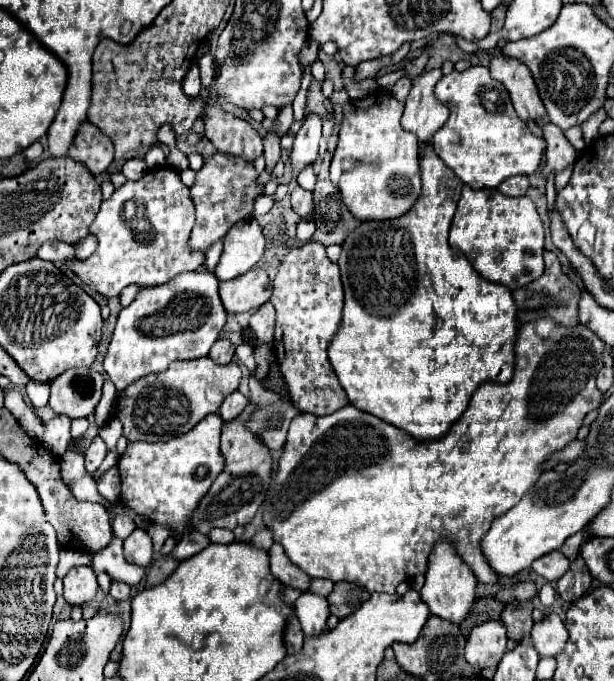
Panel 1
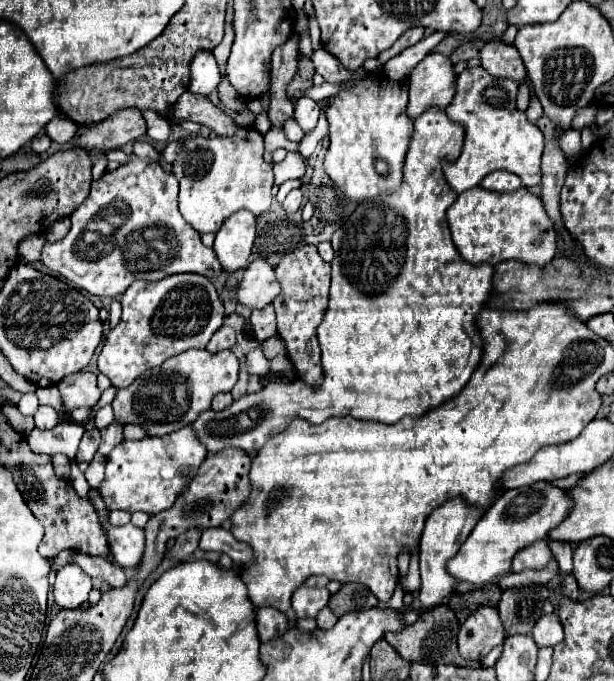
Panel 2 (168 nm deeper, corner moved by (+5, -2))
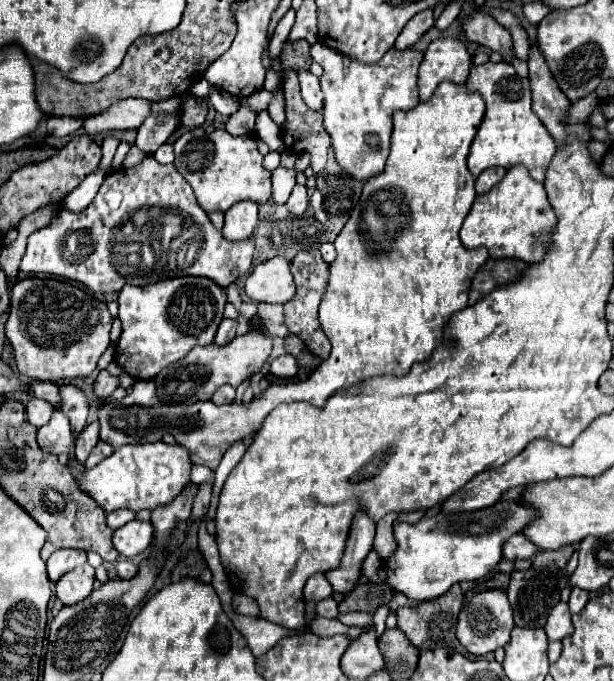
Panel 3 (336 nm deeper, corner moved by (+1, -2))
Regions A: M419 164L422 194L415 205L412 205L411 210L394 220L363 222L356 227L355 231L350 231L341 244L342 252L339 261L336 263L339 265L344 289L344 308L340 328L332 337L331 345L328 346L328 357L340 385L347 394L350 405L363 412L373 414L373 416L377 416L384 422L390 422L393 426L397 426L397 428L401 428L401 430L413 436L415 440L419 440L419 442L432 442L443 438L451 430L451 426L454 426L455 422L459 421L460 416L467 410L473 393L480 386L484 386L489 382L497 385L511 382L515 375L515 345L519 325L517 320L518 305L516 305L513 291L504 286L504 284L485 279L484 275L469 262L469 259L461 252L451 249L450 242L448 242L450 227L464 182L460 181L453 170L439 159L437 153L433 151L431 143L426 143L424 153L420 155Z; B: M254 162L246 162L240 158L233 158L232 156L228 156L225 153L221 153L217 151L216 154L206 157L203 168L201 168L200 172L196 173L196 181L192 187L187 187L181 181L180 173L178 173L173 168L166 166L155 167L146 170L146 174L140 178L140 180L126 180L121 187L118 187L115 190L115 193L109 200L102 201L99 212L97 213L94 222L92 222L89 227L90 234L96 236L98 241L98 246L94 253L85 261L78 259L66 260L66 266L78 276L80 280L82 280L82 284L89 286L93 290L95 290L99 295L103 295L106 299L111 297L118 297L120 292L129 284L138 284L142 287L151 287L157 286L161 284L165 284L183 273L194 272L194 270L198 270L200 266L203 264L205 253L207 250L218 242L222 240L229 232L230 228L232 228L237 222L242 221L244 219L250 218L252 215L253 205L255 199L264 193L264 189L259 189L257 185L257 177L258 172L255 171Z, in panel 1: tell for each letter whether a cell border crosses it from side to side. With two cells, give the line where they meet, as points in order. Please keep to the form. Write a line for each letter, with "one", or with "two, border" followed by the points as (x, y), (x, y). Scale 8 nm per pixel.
A: one
B: two, border (190, 187), (190, 197), (195, 209), (195, 220), (187, 243), (193, 249), (204, 253)

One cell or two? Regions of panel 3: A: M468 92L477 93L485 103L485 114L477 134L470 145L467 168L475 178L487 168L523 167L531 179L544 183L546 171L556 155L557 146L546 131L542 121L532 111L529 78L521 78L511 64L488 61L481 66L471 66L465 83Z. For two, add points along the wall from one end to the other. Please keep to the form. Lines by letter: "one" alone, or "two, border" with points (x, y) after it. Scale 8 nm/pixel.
A: one

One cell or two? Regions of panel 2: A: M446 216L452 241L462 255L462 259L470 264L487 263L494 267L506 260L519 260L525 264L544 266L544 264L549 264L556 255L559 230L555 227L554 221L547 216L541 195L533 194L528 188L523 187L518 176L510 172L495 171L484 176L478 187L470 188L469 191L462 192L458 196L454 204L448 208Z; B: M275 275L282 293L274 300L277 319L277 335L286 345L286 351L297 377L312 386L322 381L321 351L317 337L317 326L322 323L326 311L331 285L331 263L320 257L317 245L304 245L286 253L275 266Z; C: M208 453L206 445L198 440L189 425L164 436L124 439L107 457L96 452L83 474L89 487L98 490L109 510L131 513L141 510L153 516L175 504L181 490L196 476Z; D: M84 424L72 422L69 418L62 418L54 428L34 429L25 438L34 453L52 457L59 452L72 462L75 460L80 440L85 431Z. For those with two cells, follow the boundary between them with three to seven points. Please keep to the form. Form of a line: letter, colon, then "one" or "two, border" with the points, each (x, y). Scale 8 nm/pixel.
A: two, border (479, 185), (493, 191), (514, 191), (519, 187), (523, 187)
B: one
C: two, border (107, 457), (103, 479), (97, 488)
D: one

